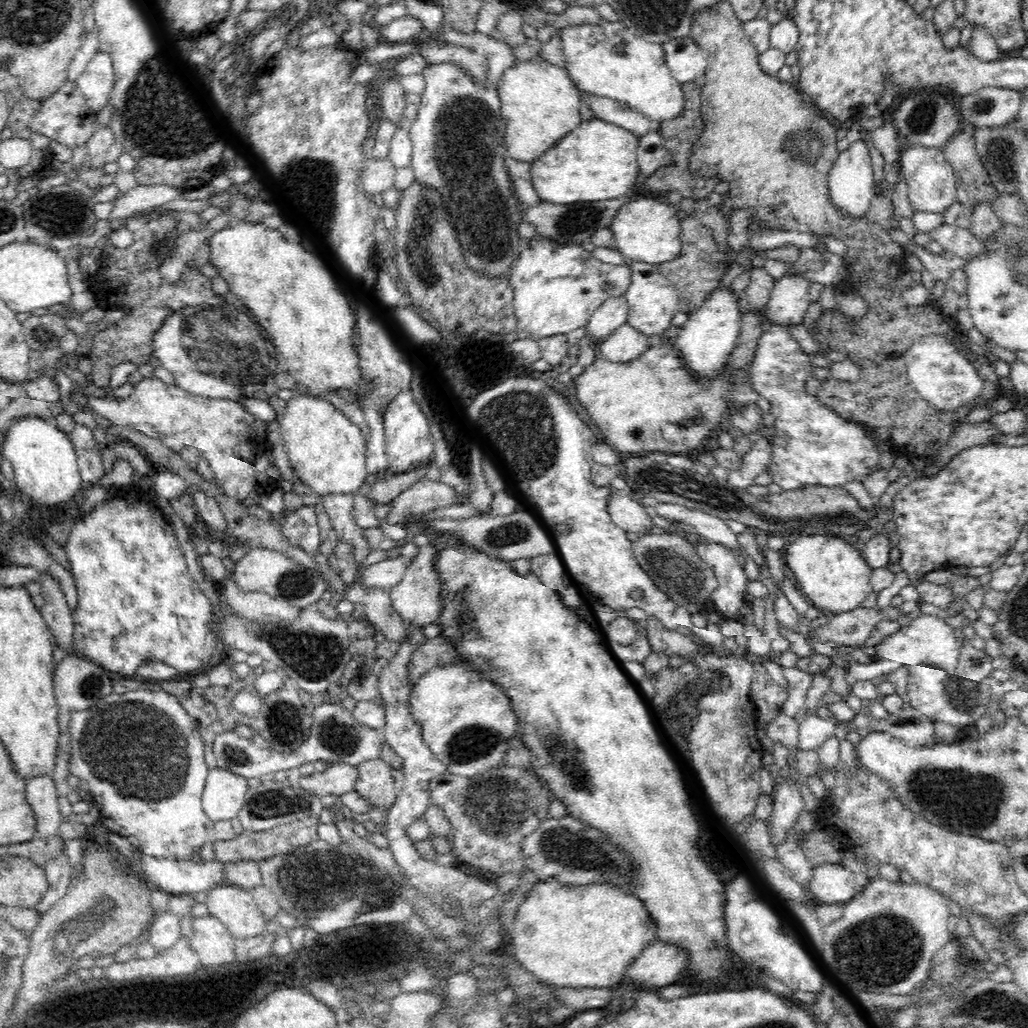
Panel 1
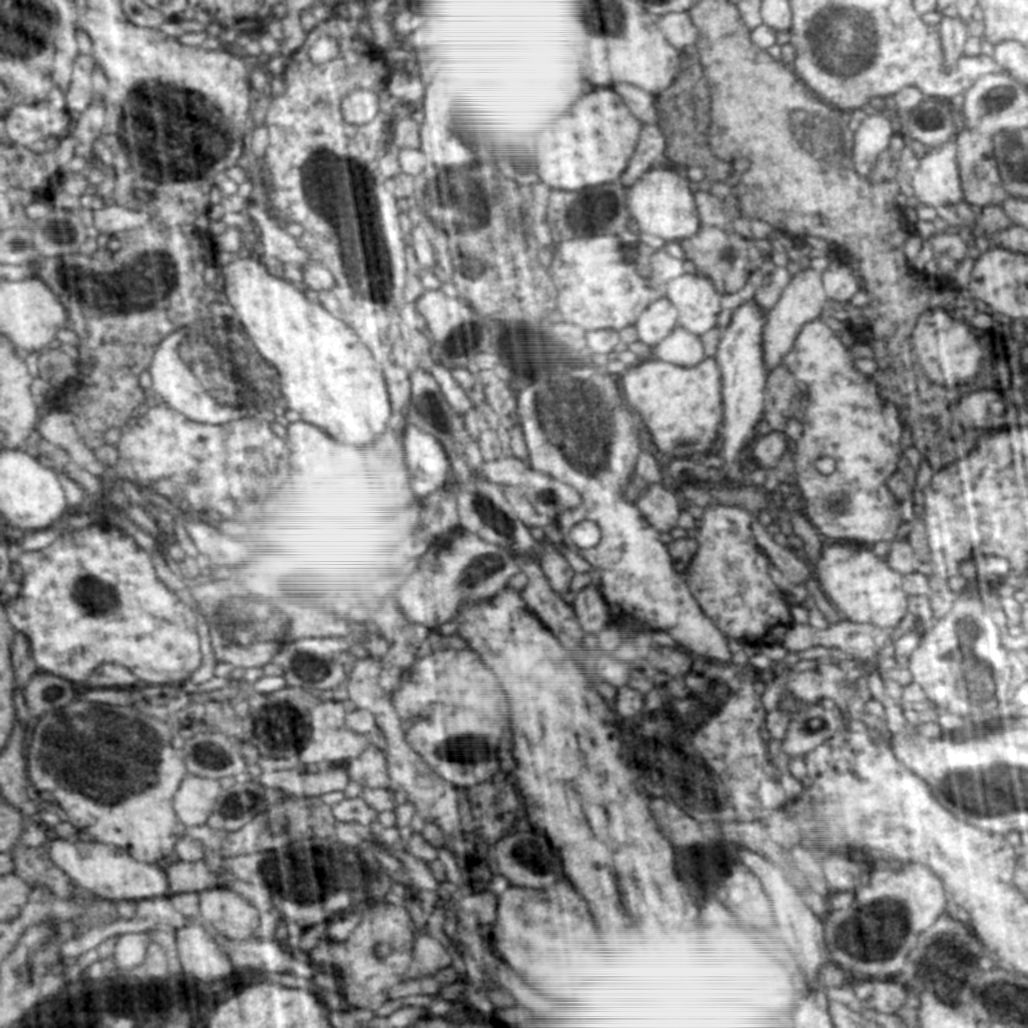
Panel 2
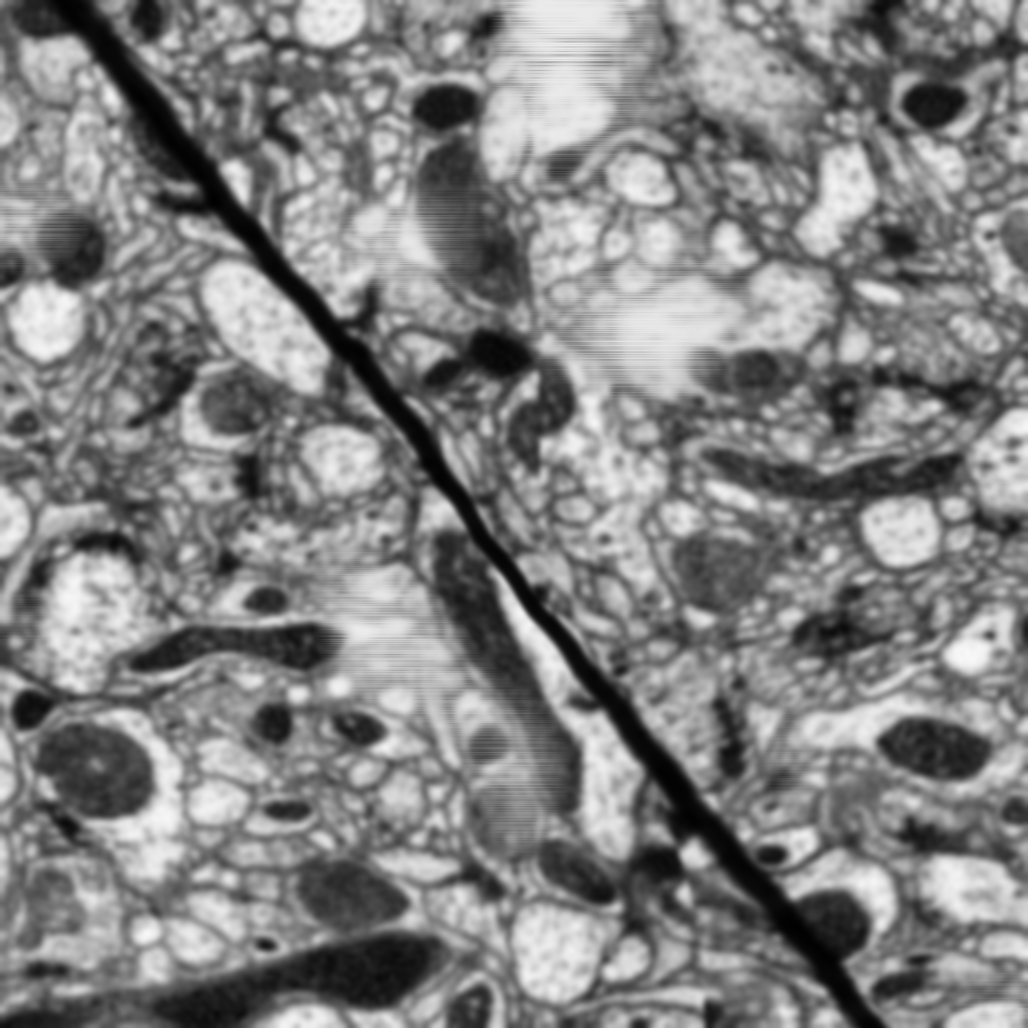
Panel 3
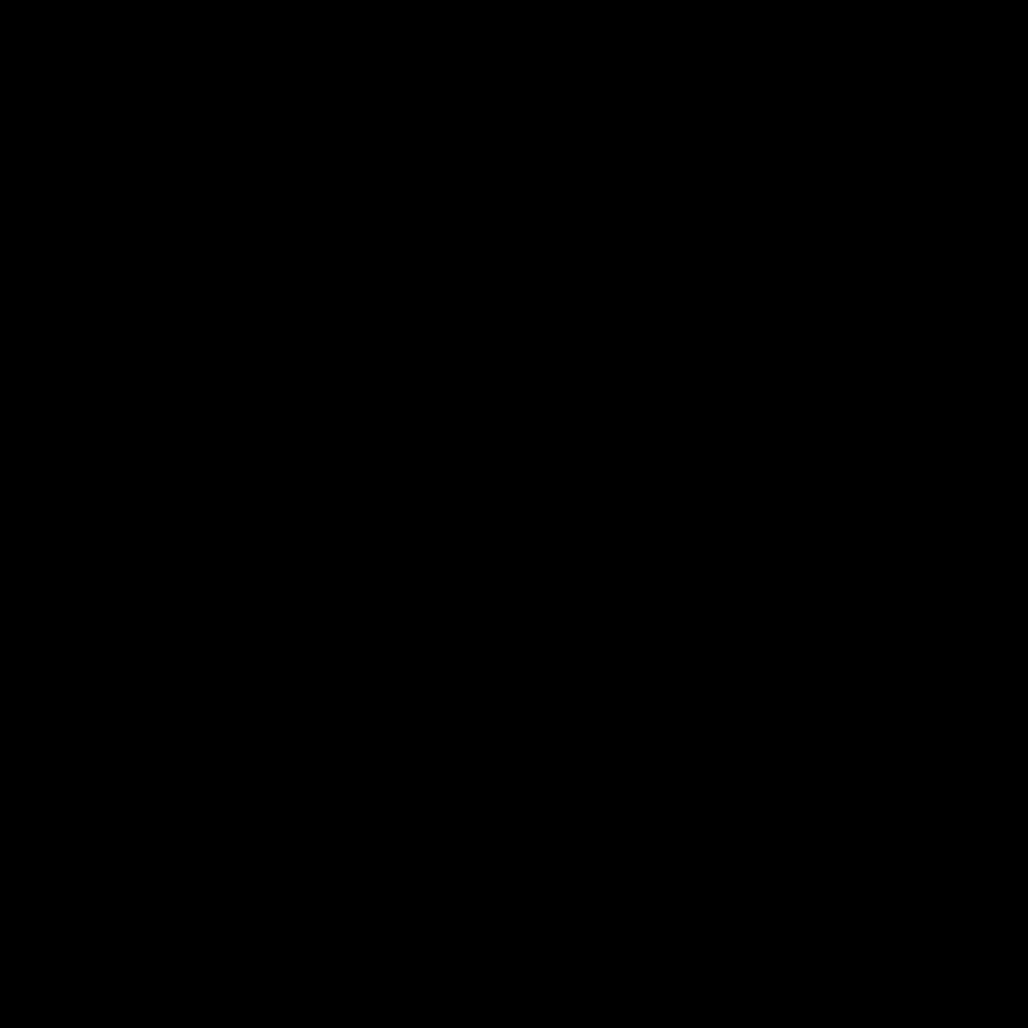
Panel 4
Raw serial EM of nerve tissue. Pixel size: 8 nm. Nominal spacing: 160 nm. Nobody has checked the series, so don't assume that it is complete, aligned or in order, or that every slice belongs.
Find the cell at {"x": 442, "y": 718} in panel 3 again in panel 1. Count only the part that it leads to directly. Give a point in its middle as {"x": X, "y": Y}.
{"x": 435, "y": 652}

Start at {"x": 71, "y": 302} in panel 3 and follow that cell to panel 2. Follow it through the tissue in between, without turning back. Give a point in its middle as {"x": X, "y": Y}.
{"x": 29, "y": 312}

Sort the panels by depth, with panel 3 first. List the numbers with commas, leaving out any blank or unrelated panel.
3, 1, 2

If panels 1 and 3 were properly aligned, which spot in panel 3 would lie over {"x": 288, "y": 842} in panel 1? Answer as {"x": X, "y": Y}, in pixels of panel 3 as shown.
{"x": 294, "y": 857}

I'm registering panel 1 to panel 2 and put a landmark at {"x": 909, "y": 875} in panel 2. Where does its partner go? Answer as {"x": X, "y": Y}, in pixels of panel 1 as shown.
{"x": 913, "y": 891}

